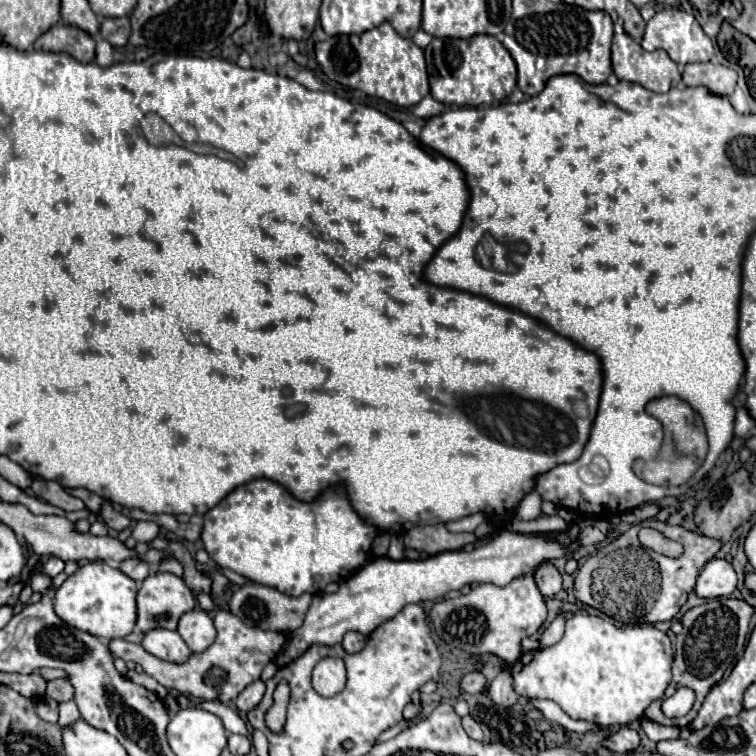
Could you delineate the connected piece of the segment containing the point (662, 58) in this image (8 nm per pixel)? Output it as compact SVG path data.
M624 32L614 34L612 68L618 80L642 84L652 92L668 92L674 82L680 82L678 66L664 50L646 52Z

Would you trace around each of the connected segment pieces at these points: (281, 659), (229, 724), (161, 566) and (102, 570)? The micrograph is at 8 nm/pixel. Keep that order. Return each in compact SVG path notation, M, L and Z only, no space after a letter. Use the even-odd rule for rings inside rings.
M502 530L490 542L478 544L472 552L454 550L428 556L426 560L390 560L374 558L362 566L356 574L340 584L340 590L334 594L316 594L312 606L306 614L304 624L288 634L288 640L282 652L276 656L278 666L286 666L296 660L308 646L324 644L332 646L342 642L342 636L348 630L362 632L368 636L384 620L396 616L406 604L422 600L440 600L450 590L460 590L464 584L472 582L490 582L496 586L506 586L512 578L522 574L532 574L534 568L546 560L554 560L566 554L566 548L558 542L550 542L542 536L526 536L510 530Z
M216 700L214 702L198 702L198 706L212 712L212 714L216 714L224 722L226 730L248 730L248 724L240 716L240 712L226 706L226 704L222 704L222 702L216 702Z
M164 556L164 558L158 562L156 570L158 570L158 572L170 572L170 574L176 574L176 576L182 576L182 574L184 574L182 564L180 564L176 558L172 558L172 556Z
M88 562L56 590L56 614L70 626L92 636L114 640L126 638L136 626L136 582L106 562Z

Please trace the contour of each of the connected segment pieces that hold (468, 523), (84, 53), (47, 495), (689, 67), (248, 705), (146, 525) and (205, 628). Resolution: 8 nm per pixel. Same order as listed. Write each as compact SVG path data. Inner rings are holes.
M476 512L476 514L470 514L470 516L464 516L464 518L448 522L446 528L450 532L474 532L484 520L486 520L486 514L484 512Z
M68 24L52 26L38 38L38 44L34 44L34 48L48 52L66 52L80 62L92 62L96 58L96 40L88 32Z
M34 480L32 486L30 486L30 490L32 490L32 494L34 494L36 498L46 500L46 502L50 502L50 504L54 504L54 506L66 510L66 512L86 508L84 502L82 502L80 498L68 494L68 492L64 490L64 486L60 486L58 482L50 482L50 480Z
M712 62L686 64L682 74L684 86L704 86L712 94L720 94L720 96L730 96L734 92L736 80L738 76L734 70Z
M262 680L252 682L252 684L250 684L250 686L236 698L236 706L238 706L238 710L246 714L246 712L258 708L258 704L260 704L260 700L262 700L262 696L264 696L264 690L266 690L266 686L264 686Z
M136 522L132 526L132 538L136 542L152 542L160 533L160 526L156 522Z
M194 608L180 618L178 634L184 638L192 652L202 652L214 642L216 628L208 612L204 612L202 608Z

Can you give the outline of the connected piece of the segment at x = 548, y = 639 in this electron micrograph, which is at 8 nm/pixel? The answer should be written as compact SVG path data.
M556 616L556 620L544 630L542 638L540 638L540 646L552 646L556 644L560 638L564 636L564 616Z

